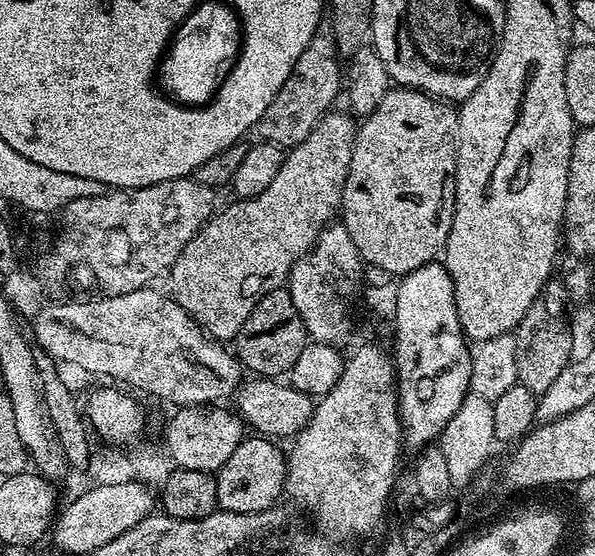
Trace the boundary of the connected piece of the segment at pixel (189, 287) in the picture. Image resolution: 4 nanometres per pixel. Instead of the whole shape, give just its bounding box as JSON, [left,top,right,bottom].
[170,109,358,340]

